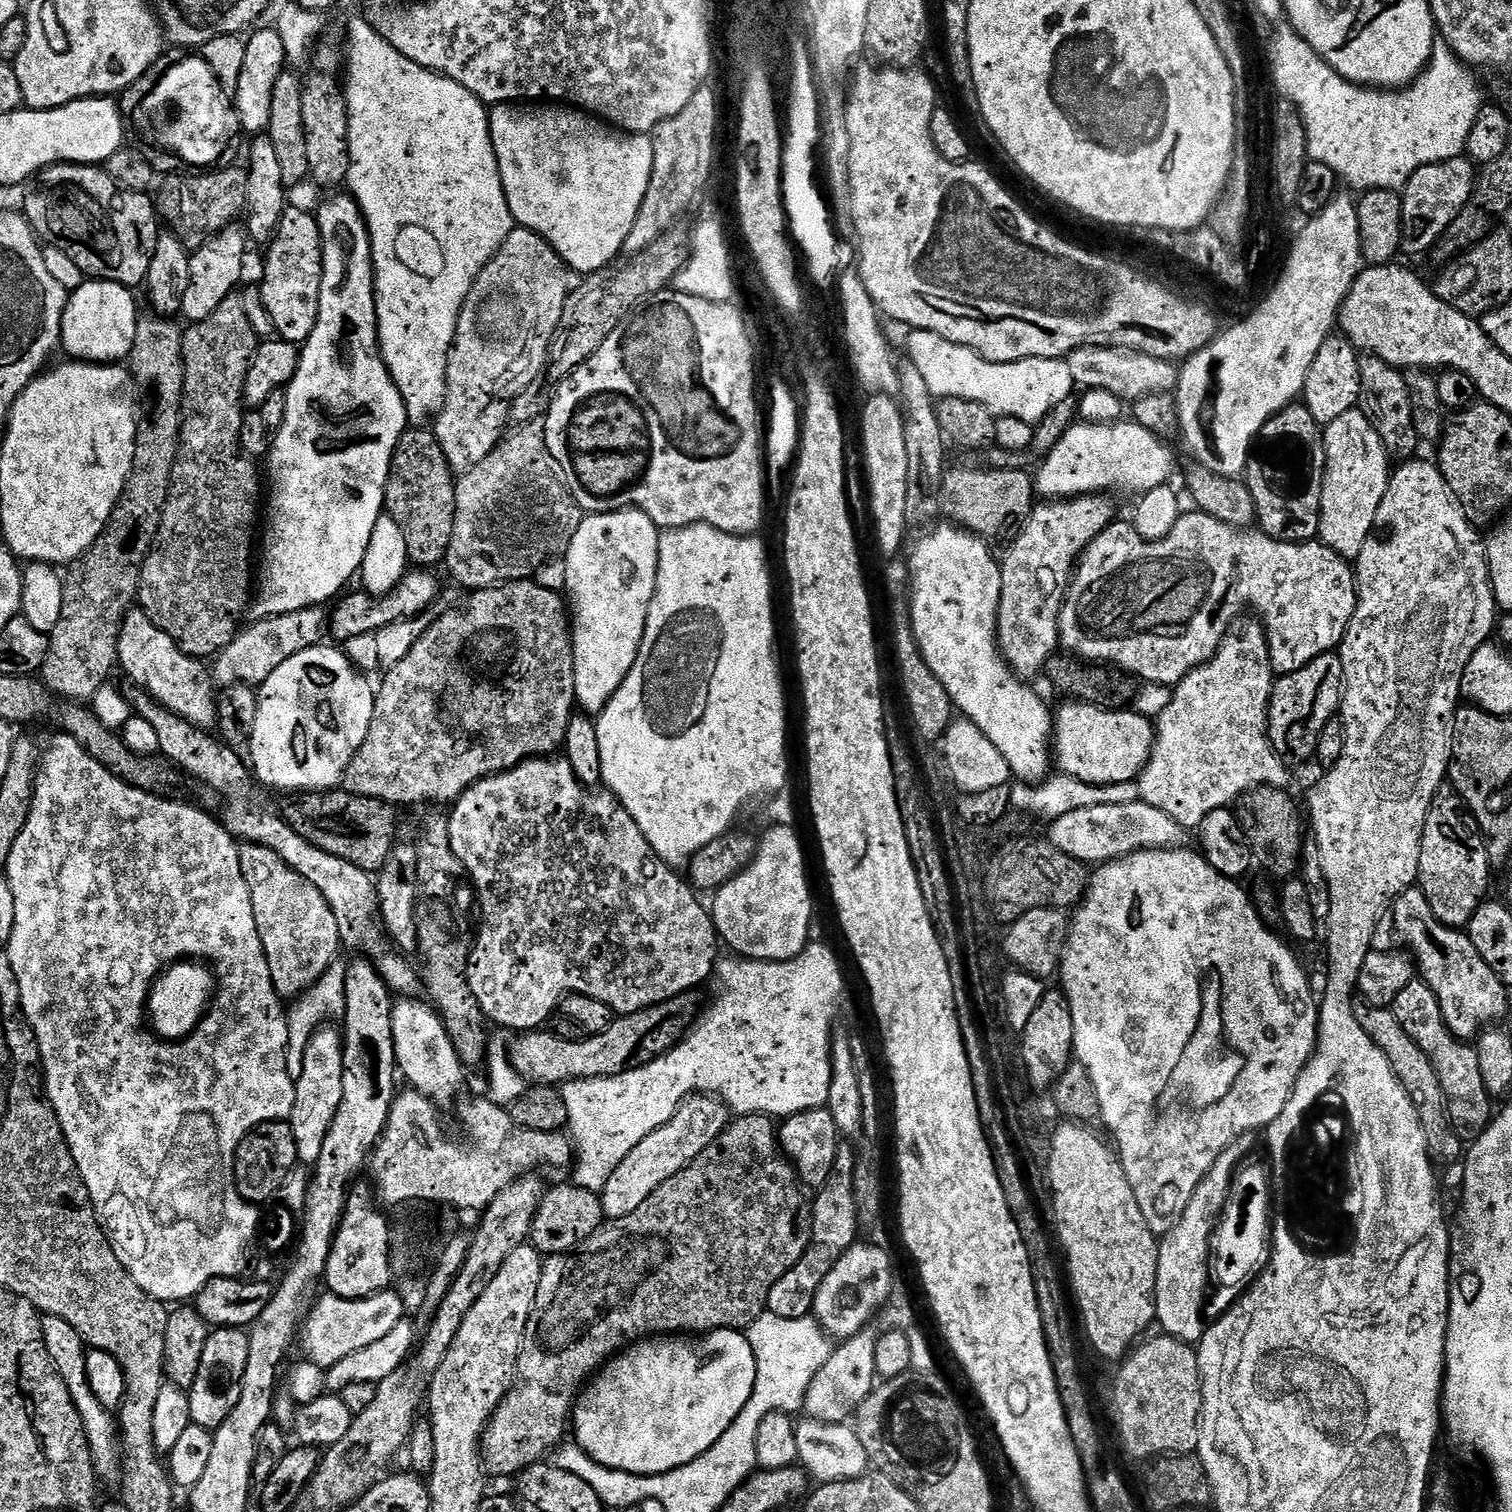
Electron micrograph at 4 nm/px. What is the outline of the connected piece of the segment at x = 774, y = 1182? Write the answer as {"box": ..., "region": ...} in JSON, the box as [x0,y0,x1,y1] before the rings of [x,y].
{"box":[480,1114,812,1478],"region":[[[763,1114],[733,1119],[724,1133],[710,1146],[706,1146],[706,1150],[702,1150],[702,1154],[693,1164],[674,1174],[674,1178],[662,1182],[662,1186],[658,1186],[658,1190],[654,1190],[654,1194],[650,1194],[650,1198],[646,1198],[646,1202],[642,1202],[642,1206],[638,1206],[634,1214],[608,1220],[579,1248],[571,1252],[558,1252],[544,1260],[542,1282],[538,1282],[538,1294],[534,1298],[530,1322],[526,1326],[524,1345],[518,1358],[512,1389],[496,1407],[496,1412],[484,1428],[484,1437],[480,1439],[480,1462],[489,1477],[515,1478],[522,1469],[541,1463],[565,1439],[564,1431],[569,1431],[574,1405],[582,1389],[589,1383],[590,1377],[599,1372],[625,1346],[656,1338],[661,1334],[703,1334],[716,1332],[720,1328],[747,1330],[763,1315],[773,1299],[774,1282],[778,1282],[778,1278],[785,1276],[799,1262],[812,1240],[810,1196],[807,1196],[809,1193],[801,1183],[795,1165],[785,1157],[777,1141],[777,1131],[773,1117]]]}

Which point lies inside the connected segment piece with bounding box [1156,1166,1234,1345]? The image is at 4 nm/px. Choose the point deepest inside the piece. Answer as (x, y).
(1184, 1260)

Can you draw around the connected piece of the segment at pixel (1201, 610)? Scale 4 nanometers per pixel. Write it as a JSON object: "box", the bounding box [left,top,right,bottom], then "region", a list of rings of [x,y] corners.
{"box":[1059,510,1356,686],"region":[[[1195,510],[1196,512],[1185,511],[1178,518],[1178,522],[1172,530],[1165,537],[1158,538],[1157,540],[1144,540],[1140,536],[1136,527],[1133,526],[1131,522],[1113,522],[1109,524],[1106,530],[1102,530],[1102,534],[1095,536],[1091,542],[1089,542],[1084,551],[1080,553],[1080,558],[1078,561],[1078,567],[1075,569],[1074,575],[1071,577],[1069,586],[1066,591],[1066,599],[1063,601],[1060,612],[1060,640],[1059,647],[1061,649],[1067,650],[1069,653],[1075,654],[1081,661],[1084,662],[1099,662],[1105,666],[1112,665],[1115,666],[1129,674],[1133,677],[1139,678],[1141,681],[1150,684],[1167,684],[1169,686],[1175,686],[1183,680],[1186,674],[1190,674],[1194,671],[1199,664],[1205,664],[1211,656],[1215,654],[1218,650],[1218,646],[1224,640],[1225,636],[1228,635],[1230,629],[1235,625],[1236,621],[1241,619],[1242,613],[1240,612],[1243,608],[1252,607],[1255,615],[1258,617],[1261,624],[1264,625],[1264,632],[1268,635],[1268,653],[1270,654],[1270,662],[1272,663],[1273,673],[1283,674],[1285,672],[1293,672],[1294,670],[1302,670],[1302,666],[1306,666],[1306,662],[1314,662],[1314,658],[1318,658],[1323,652],[1330,652],[1339,649],[1340,644],[1344,640],[1344,631],[1348,629],[1348,624],[1352,620],[1352,615],[1356,609],[1356,574],[1353,565],[1349,561],[1344,560],[1336,553],[1334,550],[1330,550],[1325,546],[1325,544],[1320,543],[1319,539],[1315,540],[1305,540],[1303,544],[1291,544],[1285,540],[1275,540],[1270,538],[1266,533],[1259,530],[1245,530],[1242,528],[1235,528],[1233,524],[1227,524],[1226,522],[1219,520],[1217,516],[1212,516],[1208,512],[1203,510]]]}

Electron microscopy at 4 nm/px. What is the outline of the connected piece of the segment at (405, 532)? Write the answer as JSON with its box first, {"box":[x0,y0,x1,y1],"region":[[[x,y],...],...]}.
{"box":[384,426,456,567],"region":[[[412,426],[401,434],[384,487],[384,508],[387,515],[398,522],[398,530],[402,530],[402,538],[406,538],[408,559],[417,567],[436,566],[432,564],[441,563],[448,555],[450,538],[454,534],[456,482],[454,470],[436,441],[435,431]]]}

